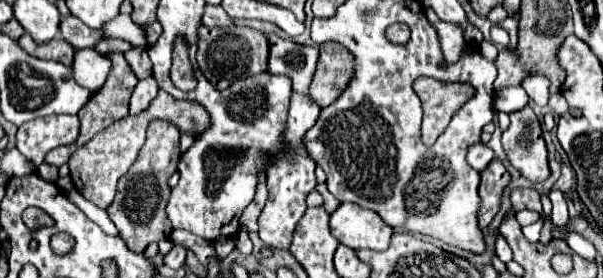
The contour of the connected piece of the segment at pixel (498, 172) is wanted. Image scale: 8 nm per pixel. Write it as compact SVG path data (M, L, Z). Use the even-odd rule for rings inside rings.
M494 158L486 170L482 172L482 184L480 184L480 198L482 198L482 208L478 214L480 228L488 228L488 224L494 220L494 216L500 210L502 204L502 192L510 182L510 174L504 168L504 164Z

